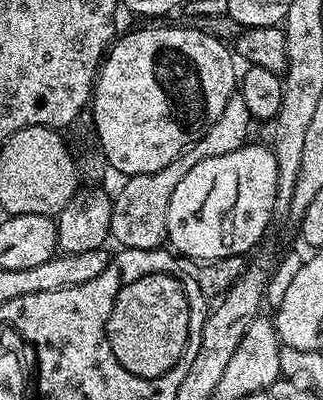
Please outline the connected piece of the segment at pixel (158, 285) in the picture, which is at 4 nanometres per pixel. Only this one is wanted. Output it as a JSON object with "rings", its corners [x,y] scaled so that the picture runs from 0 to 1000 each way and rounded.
{"rings":[[[464,683],[381,715],[331,795],[331,850],[378,920],[440,948],[495,945],[551,905],[585,840],[594,768],[545,693]]]}

